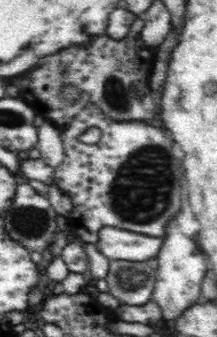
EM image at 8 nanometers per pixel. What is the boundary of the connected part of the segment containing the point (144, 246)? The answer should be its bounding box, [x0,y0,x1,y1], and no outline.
[97,225,161,261]

